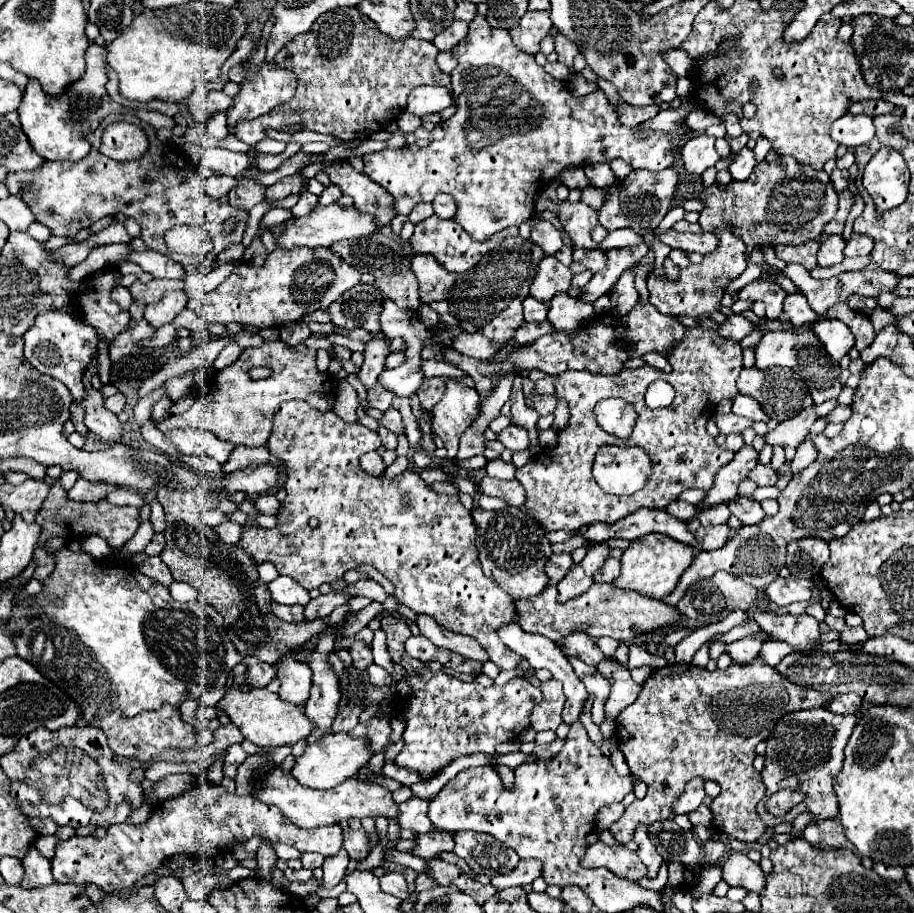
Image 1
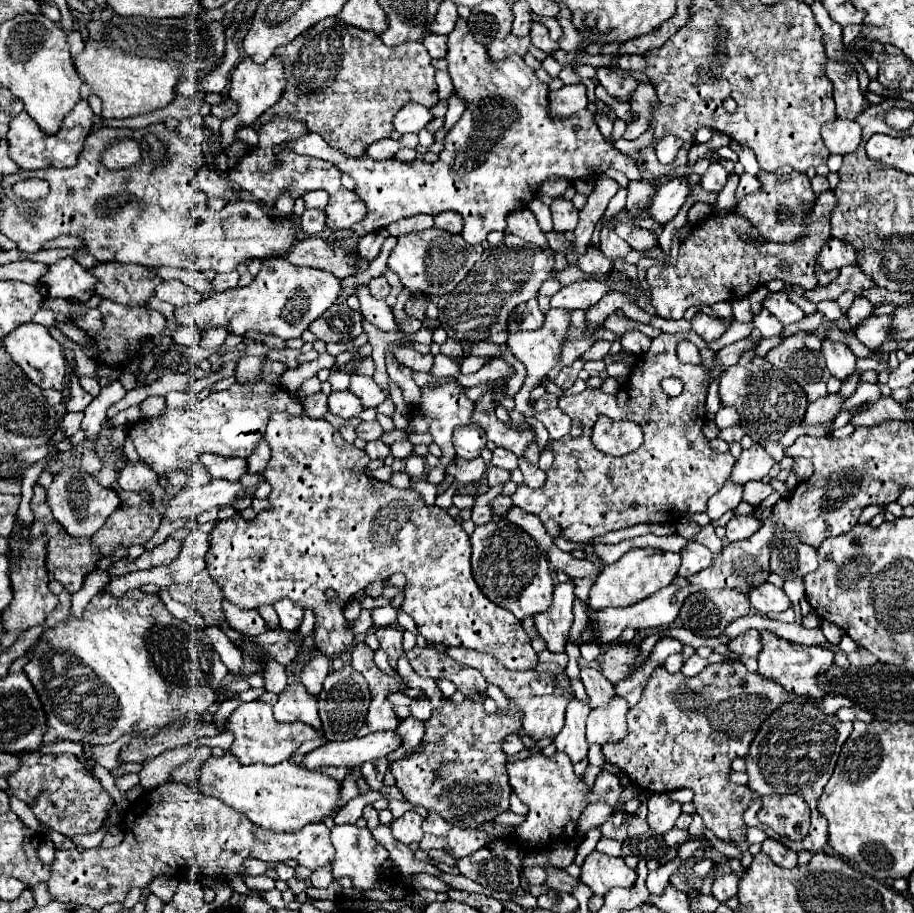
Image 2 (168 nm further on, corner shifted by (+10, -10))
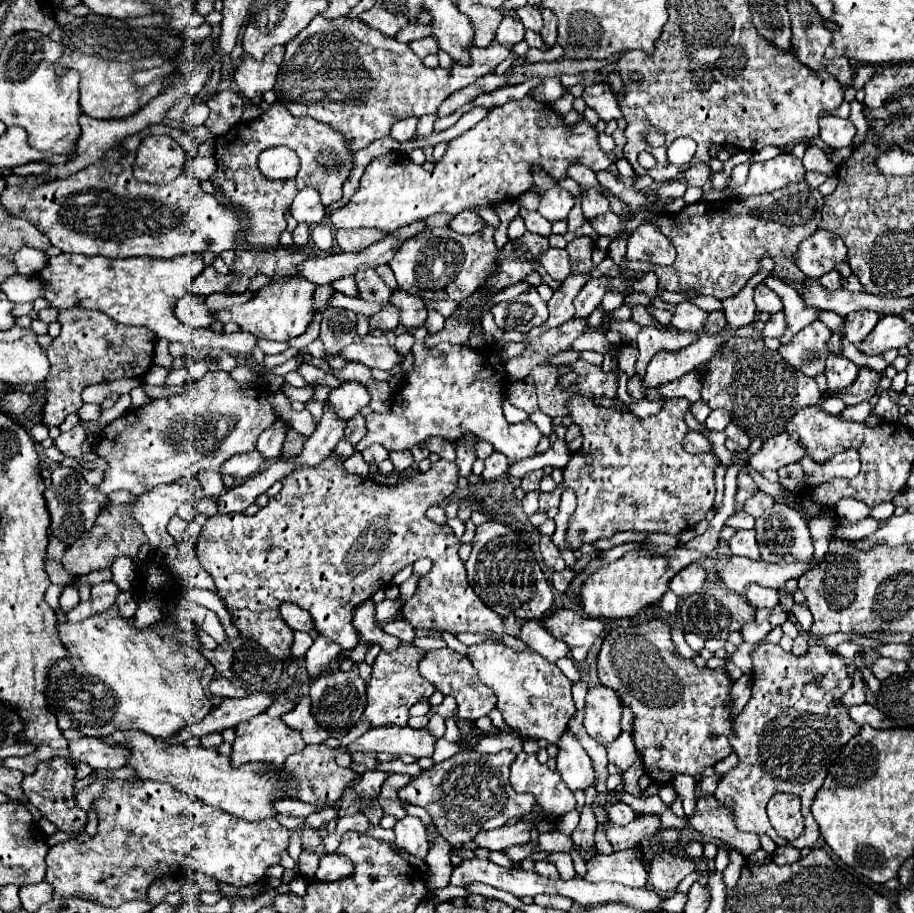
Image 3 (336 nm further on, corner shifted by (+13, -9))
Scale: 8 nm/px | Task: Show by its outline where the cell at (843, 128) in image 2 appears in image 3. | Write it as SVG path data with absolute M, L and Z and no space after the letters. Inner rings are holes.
M827 115L819 119L819 137L833 149L841 149L841 147L851 147L853 139L855 139L855 125L851 123L851 119L841 119L835 115Z

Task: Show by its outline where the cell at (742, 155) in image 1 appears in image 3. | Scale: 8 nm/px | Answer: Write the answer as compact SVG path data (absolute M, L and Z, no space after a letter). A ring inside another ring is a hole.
M695 163L689 171L685 171L685 181L687 185L703 187L709 181L709 175L711 175L711 167L707 163Z

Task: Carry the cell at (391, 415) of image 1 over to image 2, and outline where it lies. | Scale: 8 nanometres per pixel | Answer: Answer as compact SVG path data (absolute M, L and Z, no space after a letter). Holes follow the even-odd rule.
M374 420L374 422L360 422L356 426L356 436L370 442L370 440L378 440L382 436L382 428L380 424Z

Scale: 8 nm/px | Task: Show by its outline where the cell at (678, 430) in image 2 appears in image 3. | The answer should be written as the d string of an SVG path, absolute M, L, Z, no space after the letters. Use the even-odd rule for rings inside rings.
M649 387L645 399L663 401L663 409L657 415L641 419L629 411L599 407L579 395L573 395L567 401L569 417L573 419L573 423L581 427L583 445L581 449L571 453L569 463L563 467L563 481L553 491L539 495L539 511L549 511L553 507L559 507L559 499L565 489L575 491L577 511L573 513L567 529L567 543L573 549L577 549L583 543L593 543L601 537L611 537L617 531L631 531L631 529L677 535L683 529L695 527L701 519L705 519L707 511L713 509L713 499L715 499L713 473L717 467L715 453L691 455L681 447L683 437L689 433L689 427L685 423L685 413L689 411L691 403L683 397L665 399L659 395L659 387Z

